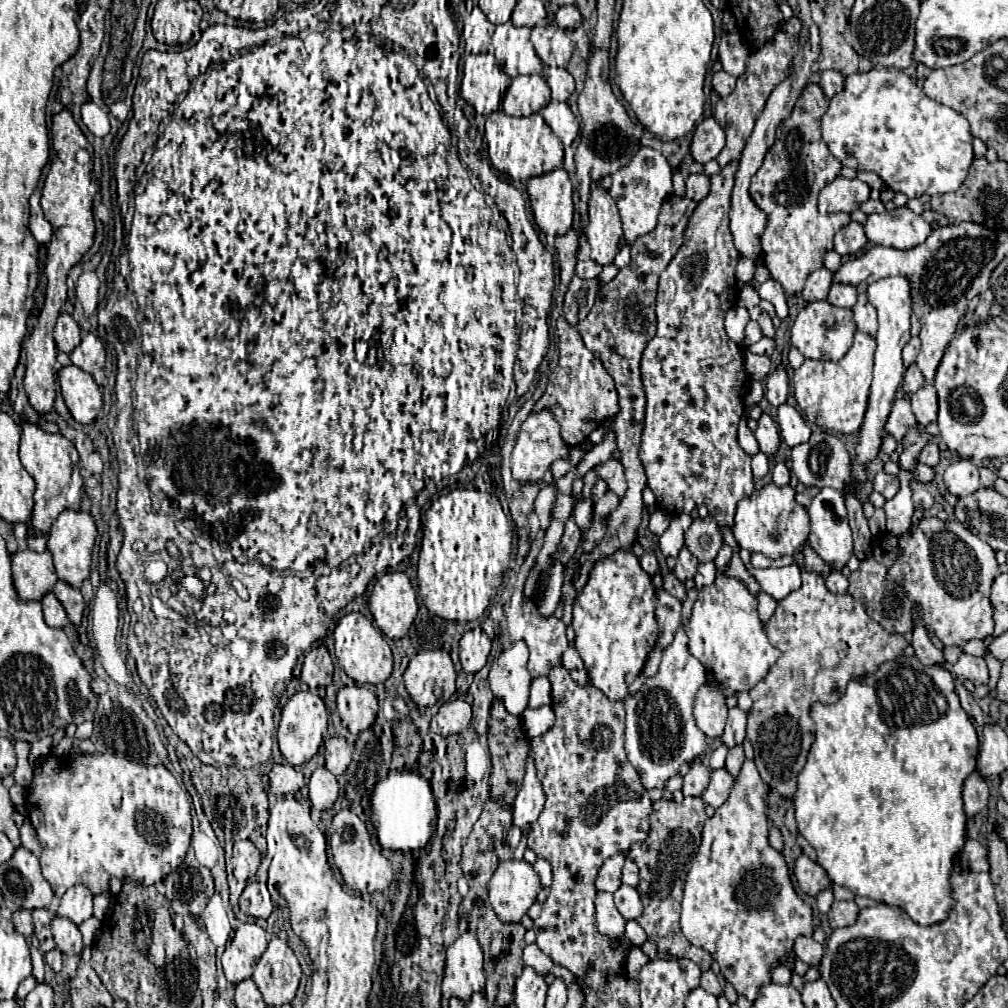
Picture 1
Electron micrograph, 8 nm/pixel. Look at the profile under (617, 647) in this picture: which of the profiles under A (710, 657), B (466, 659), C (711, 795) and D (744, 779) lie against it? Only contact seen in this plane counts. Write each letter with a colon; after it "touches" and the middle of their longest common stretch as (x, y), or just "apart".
A: apart
B: apart
C: apart
D: apart

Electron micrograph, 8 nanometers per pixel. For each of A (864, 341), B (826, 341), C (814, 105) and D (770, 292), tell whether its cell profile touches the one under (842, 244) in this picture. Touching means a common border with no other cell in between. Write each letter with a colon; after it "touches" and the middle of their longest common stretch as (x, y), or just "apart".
A: apart
B: apart
C: touches (837, 231)
D: apart

